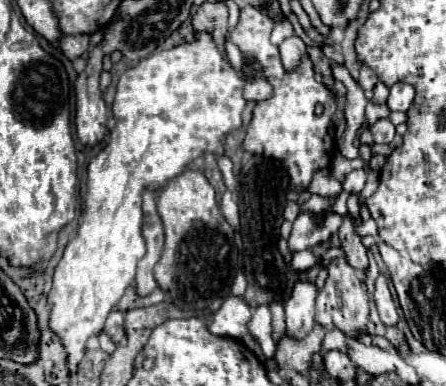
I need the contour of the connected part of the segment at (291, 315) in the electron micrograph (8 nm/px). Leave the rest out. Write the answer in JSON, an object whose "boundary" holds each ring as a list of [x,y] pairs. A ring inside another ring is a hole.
{"boundary":[[[297,282],[291,298],[285,302],[285,324],[287,336],[301,340],[315,326],[315,298],[317,288],[309,282]]]}

